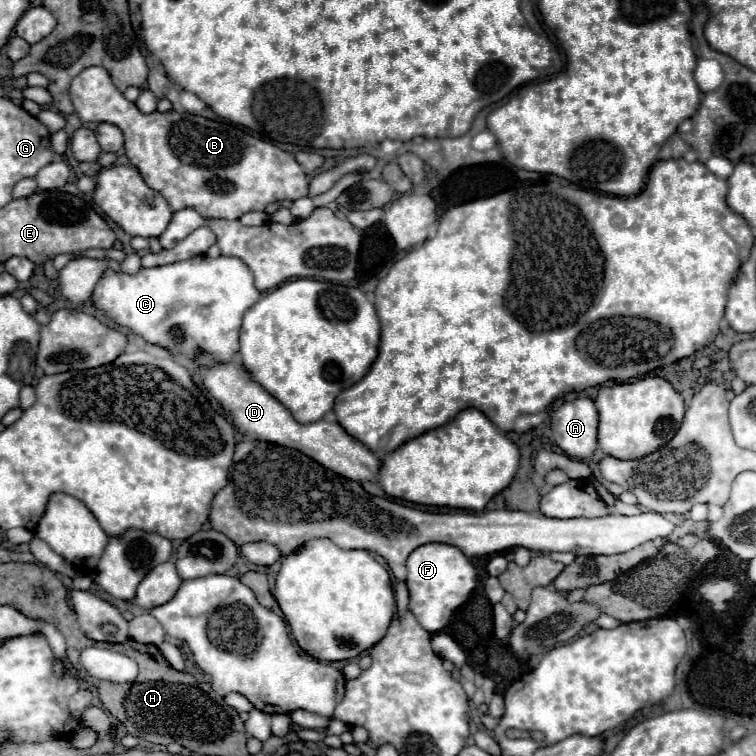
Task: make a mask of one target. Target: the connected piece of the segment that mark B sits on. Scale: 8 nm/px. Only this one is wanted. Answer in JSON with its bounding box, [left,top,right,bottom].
[69,66,309,220]

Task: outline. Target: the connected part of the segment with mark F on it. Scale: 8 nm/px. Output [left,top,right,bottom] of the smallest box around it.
[407,544,477,634]

